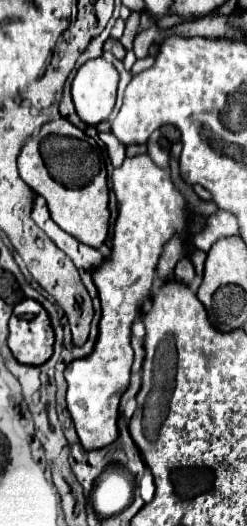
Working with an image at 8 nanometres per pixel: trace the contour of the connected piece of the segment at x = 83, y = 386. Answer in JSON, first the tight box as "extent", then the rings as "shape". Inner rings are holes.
{"extent":[65,157,189,451],"shape":[[[127,157],[121,167],[113,169],[111,189],[119,205],[113,247],[109,257],[91,269],[91,279],[101,299],[99,335],[91,355],[71,361],[65,369],[67,409],[85,451],[103,449],[119,437],[119,401],[129,387],[133,363],[131,325],[145,301],[151,299],[153,277],[165,243],[171,237],[189,241],[185,235],[189,205],[183,201],[183,193],[175,189],[169,169],[157,167],[151,157]]]}

